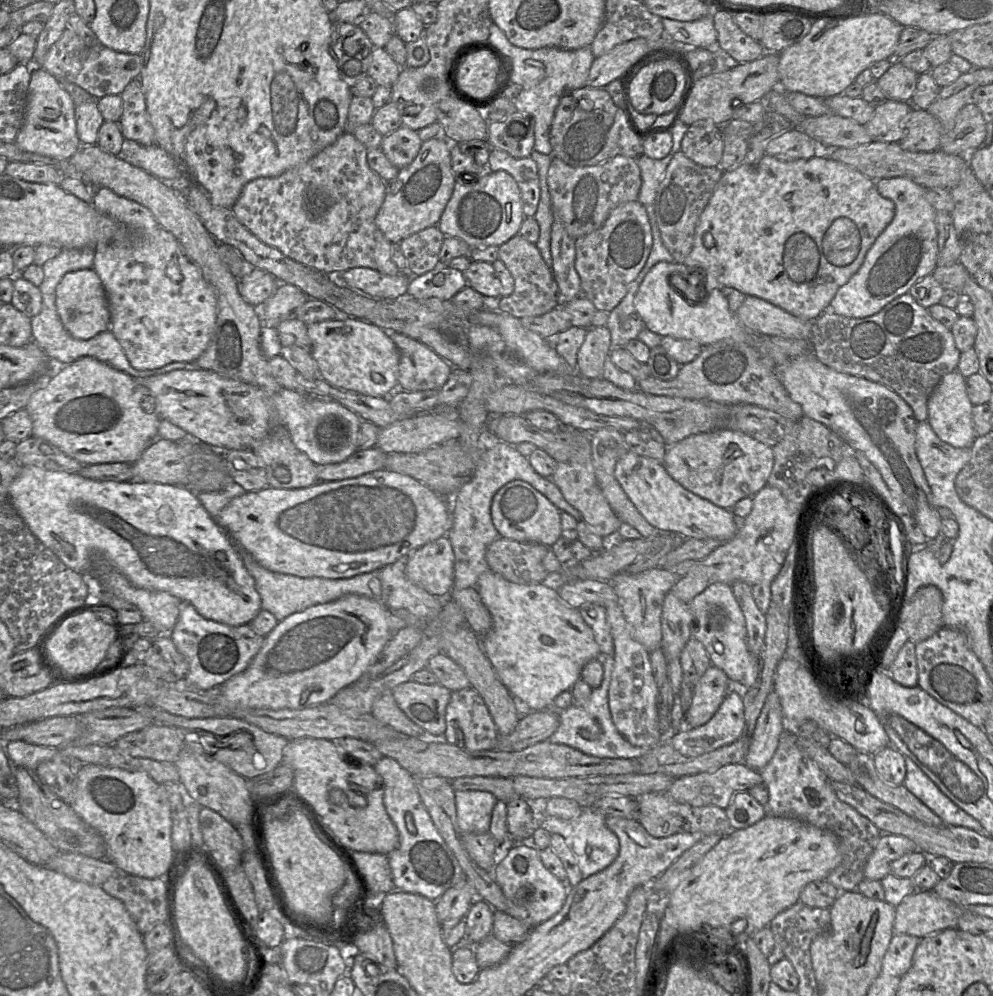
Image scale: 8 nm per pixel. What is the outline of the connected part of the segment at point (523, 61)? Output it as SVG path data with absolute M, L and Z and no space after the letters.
M494 23L490 26L487 41L507 58L509 85L514 83L522 87L521 93L512 101L517 111L529 114L534 119L534 150L552 155L549 134L555 110L566 92L586 86L590 67L595 59L590 47L576 50L555 47L524 49L511 44L504 32Z

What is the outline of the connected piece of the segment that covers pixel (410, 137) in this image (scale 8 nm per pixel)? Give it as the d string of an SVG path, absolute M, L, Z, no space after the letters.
M401 126L383 137L380 148L394 166L402 169L415 159L421 145L422 141L417 131Z

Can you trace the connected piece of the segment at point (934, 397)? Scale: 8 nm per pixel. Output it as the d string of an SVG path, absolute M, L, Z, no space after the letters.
M958 370L946 374L928 400L928 423L936 435L955 448L972 447L977 438L973 424L973 407L966 391L966 379Z

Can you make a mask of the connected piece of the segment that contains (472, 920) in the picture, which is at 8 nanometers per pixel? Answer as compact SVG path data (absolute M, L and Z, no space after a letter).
M476 898L468 910L466 920L466 941L476 945L492 932L495 910L481 898Z

